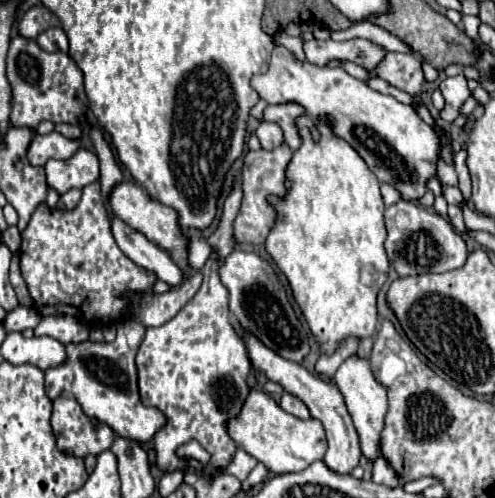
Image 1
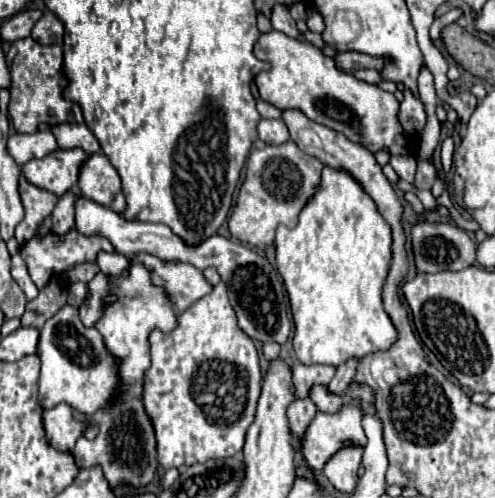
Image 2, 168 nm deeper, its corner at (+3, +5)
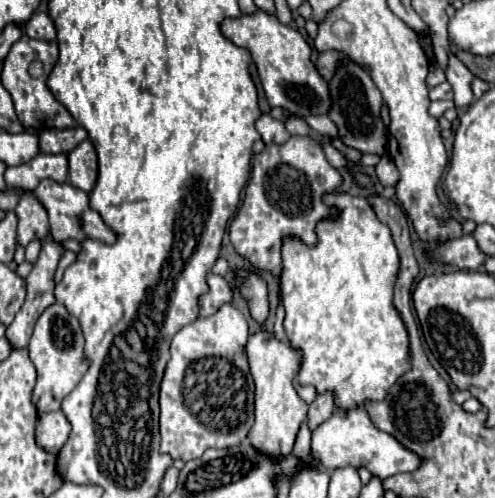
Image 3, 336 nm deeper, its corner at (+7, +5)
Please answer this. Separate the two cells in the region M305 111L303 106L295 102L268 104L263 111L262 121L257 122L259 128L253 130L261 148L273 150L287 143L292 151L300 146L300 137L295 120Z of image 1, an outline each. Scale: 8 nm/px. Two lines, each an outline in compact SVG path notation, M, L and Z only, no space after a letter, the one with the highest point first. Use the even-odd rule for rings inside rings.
M295 102L268 104L263 111L262 121L278 124L283 131L284 143L294 151L300 146L295 120L304 112L303 106Z
M260 121L256 124L259 128L253 130L259 142L261 143L261 148L265 150L273 150L278 148L278 146L283 145L284 135L278 124L273 122Z

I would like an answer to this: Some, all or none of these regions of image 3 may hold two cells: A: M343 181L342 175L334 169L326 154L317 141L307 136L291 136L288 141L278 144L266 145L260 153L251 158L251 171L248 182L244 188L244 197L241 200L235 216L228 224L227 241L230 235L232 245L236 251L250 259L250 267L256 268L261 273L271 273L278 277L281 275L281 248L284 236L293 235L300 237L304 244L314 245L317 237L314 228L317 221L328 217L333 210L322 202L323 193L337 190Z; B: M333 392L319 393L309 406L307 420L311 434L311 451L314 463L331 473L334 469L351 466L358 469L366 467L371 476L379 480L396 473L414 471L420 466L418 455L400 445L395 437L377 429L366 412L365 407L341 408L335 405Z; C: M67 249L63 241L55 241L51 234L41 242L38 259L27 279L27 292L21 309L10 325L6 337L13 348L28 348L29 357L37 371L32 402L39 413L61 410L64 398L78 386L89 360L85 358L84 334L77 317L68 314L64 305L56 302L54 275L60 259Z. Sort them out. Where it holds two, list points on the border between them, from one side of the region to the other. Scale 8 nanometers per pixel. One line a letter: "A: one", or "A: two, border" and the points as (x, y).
A: one
B: two, border (337, 407), (325, 420), (312, 430)
C: two, border (55, 302), (50, 304), (35, 321), (27, 347)

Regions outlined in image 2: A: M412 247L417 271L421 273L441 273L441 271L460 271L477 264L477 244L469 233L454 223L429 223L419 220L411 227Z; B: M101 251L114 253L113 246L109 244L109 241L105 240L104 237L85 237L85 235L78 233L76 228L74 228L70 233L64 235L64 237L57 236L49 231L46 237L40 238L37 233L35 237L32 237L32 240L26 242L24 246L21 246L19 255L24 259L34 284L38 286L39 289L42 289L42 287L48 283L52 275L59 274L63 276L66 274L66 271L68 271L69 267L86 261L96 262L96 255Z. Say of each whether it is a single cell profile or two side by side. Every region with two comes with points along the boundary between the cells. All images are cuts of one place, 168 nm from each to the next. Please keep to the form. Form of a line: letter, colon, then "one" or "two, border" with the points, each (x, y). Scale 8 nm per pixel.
A: one
B: one

